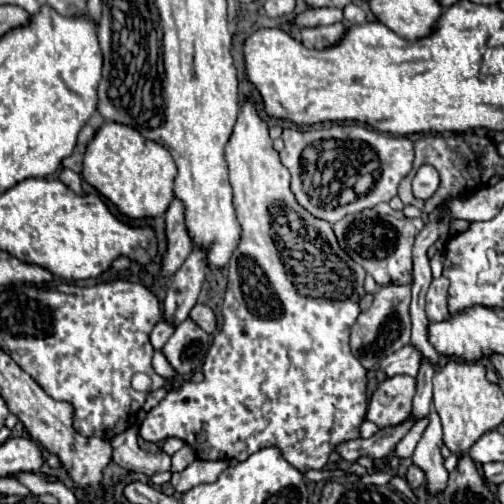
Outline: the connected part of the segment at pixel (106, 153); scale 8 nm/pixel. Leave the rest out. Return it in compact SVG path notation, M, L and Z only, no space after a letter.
M103 122L93 140L87 144L83 178L129 218L161 216L173 200L175 176L177 166L173 164L171 154L161 144L145 140L127 124Z

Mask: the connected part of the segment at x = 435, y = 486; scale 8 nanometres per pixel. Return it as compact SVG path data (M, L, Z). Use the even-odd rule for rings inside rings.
M431 410L429 414L429 426L423 432L421 442L415 448L413 462L425 472L427 482L425 490L427 494L439 494L447 486L447 476L449 472L443 466L443 456L441 456L441 446L443 446L443 432L441 432L441 422L437 420L437 412Z

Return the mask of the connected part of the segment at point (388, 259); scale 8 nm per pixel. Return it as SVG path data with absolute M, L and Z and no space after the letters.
M371 208L347 214L339 222L333 224L333 232L337 236L339 246L349 254L351 260L361 264L375 278L379 286L389 284L389 282L399 282L399 284L411 282L411 268L413 268L411 248L421 228L423 228L421 218L399 220L395 216L377 214Z

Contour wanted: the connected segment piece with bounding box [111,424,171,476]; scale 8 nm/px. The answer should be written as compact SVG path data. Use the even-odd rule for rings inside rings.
M137 424L117 434L111 440L111 448L113 448L113 462L117 462L127 470L145 472L147 476L153 476L157 472L165 472L171 468L171 458L165 452L149 454L137 446Z

